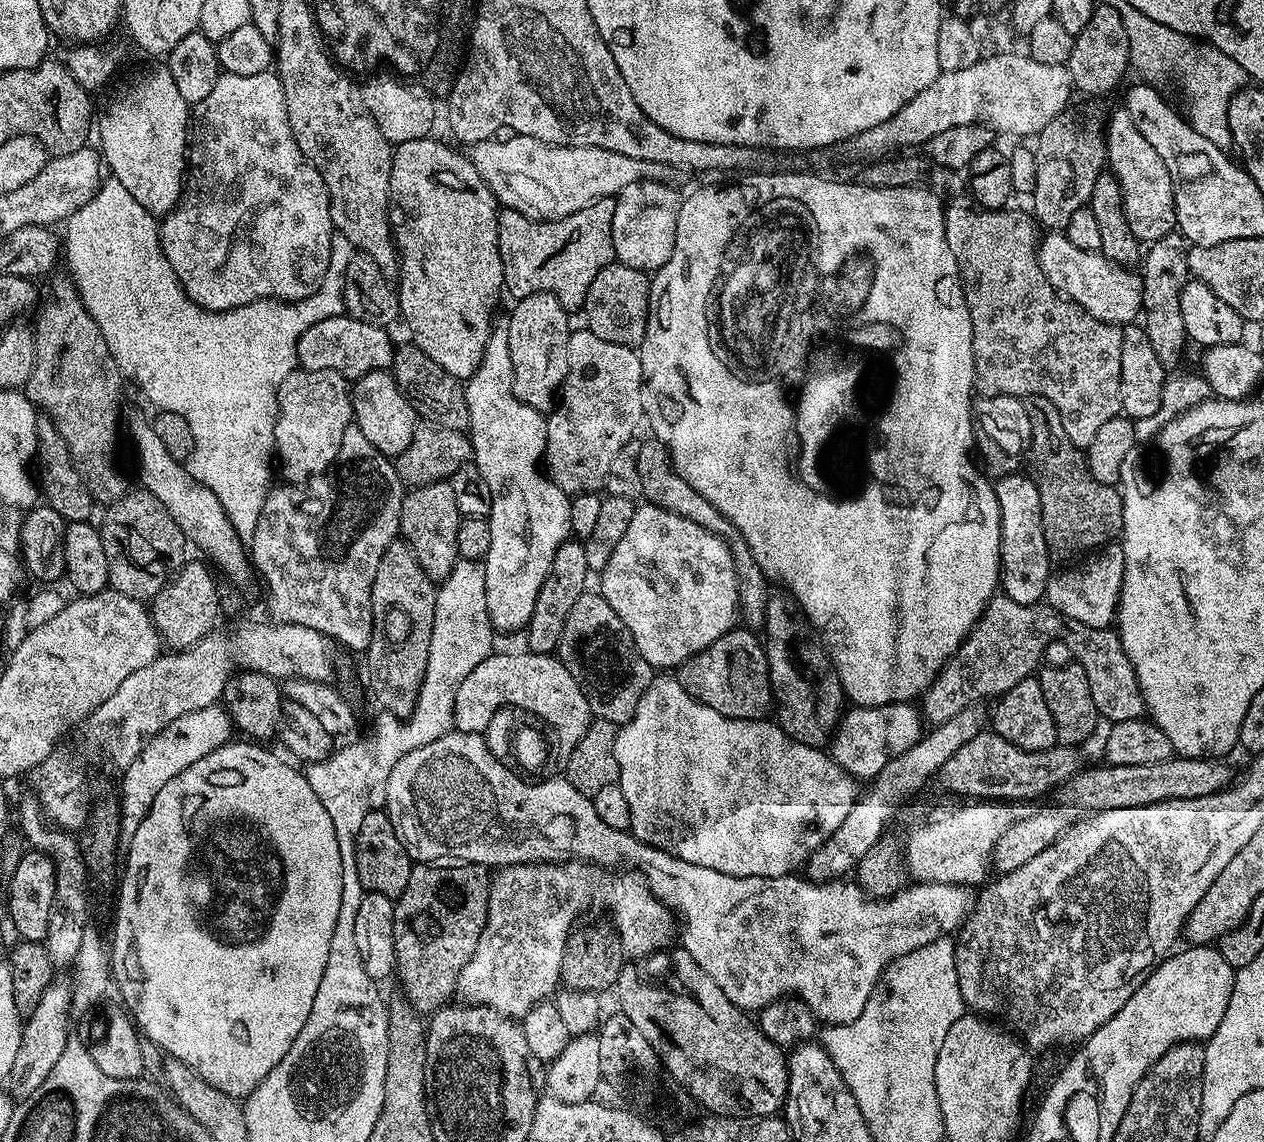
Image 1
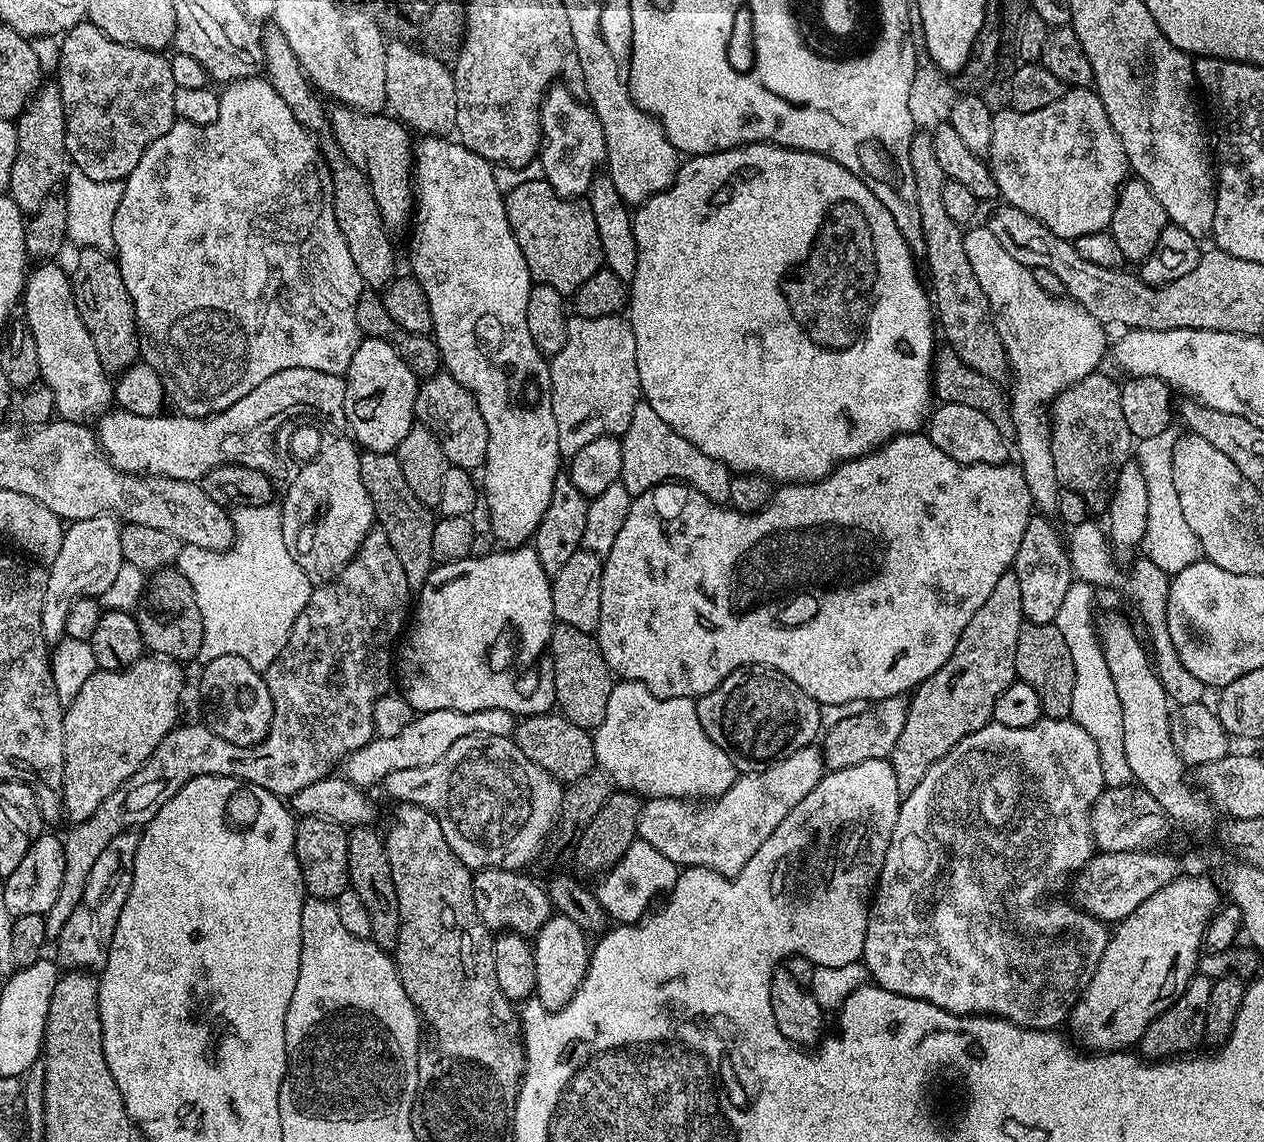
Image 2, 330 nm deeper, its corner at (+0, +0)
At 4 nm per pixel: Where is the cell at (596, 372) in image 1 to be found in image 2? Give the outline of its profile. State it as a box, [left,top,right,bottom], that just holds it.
[550,315,642,458]

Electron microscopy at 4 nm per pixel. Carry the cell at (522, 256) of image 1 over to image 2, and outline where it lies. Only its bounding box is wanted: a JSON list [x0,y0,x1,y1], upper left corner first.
[504,178,604,294]

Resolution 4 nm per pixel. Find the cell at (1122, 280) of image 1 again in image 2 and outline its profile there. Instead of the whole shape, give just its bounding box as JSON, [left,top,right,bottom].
[964,226,1110,513]

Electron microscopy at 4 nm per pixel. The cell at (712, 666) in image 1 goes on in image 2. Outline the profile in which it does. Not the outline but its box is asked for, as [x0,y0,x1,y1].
[696,664,822,770]

